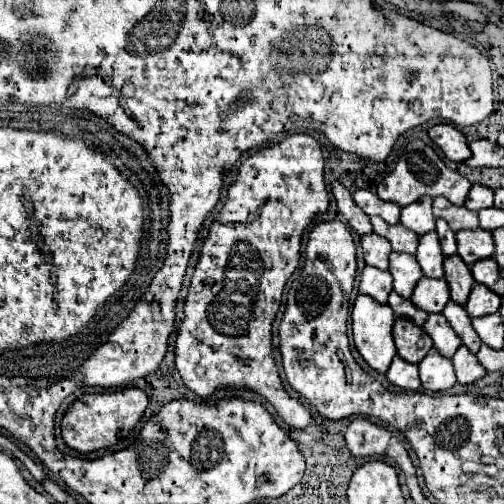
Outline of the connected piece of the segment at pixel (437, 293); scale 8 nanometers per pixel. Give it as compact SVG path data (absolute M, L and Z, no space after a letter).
M423 277L417 283L417 287L411 295L411 301L415 301L415 305L427 313L441 313L443 305L447 305L451 301L449 285L443 277L441 279Z

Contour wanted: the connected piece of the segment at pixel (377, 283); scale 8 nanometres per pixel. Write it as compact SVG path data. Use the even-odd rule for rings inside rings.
M367 265L361 273L359 291L363 295L369 295L369 297L377 299L379 303L387 303L387 297L393 291L393 277L391 277L389 271L381 271L377 267Z

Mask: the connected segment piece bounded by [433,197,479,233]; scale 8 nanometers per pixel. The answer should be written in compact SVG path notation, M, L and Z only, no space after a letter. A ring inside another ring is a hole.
M437 197L433 201L433 215L445 219L455 233L461 229L477 229L479 227L479 219L477 219L475 211L469 211L465 205L457 207L457 205L449 203L445 197Z

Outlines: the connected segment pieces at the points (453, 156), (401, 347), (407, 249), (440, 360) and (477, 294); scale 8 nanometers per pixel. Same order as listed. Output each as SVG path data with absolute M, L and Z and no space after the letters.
M447 123L433 125L429 129L429 137L449 161L465 161L471 157L471 149L467 145L465 135Z
M403 317L395 321L393 337L395 337L399 357L403 357L409 363L419 363L433 349L433 341L425 333L425 329L417 327L415 323Z
M371 217L371 223L373 223L373 231L377 235L383 235L391 243L393 251L403 251L403 253L411 253L411 255L417 251L419 237L413 231L405 229L405 225L401 225L401 223L387 225L381 217Z
M431 351L421 363L419 363L419 375L421 375L421 383L423 389L427 391L445 391L451 389L457 379L455 379L455 371L451 365L451 359L443 357L437 351Z
M477 283L469 295L465 309L467 309L469 317L483 317L489 313L497 313L499 305L501 305L501 297L497 293L493 293L489 287Z

